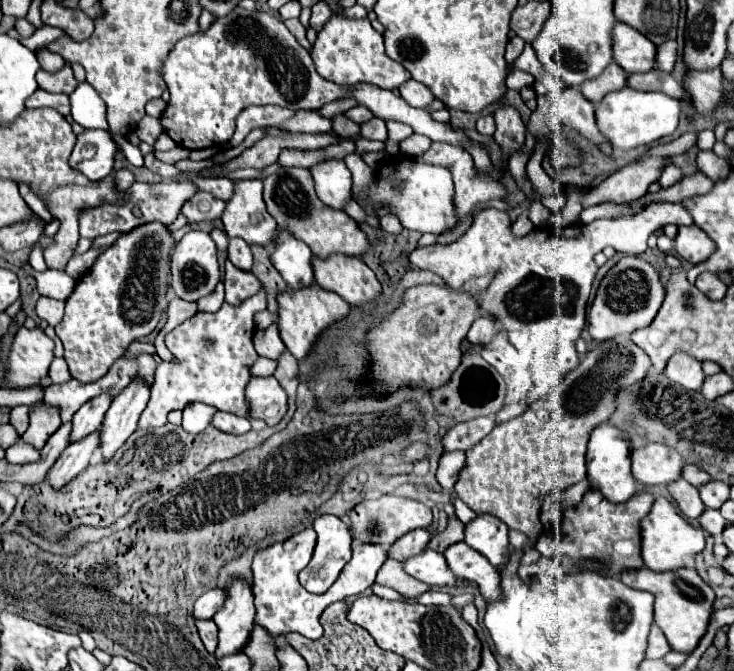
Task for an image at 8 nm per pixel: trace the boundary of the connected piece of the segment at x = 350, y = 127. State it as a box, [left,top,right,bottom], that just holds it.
[334,114,360,138]

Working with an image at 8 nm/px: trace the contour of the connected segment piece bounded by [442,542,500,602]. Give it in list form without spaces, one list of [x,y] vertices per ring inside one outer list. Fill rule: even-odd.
[[[456,542],[456,544],[448,546],[442,554],[448,562],[448,568],[456,576],[476,582],[480,586],[482,596],[488,602],[494,602],[494,600],[500,598],[498,570],[480,552],[466,546],[466,542]]]

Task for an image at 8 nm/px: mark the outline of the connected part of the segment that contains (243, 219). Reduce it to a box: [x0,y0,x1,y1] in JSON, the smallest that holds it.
[222,180,280,248]

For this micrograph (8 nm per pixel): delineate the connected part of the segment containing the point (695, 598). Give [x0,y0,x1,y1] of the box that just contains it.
[622,568,714,654]

